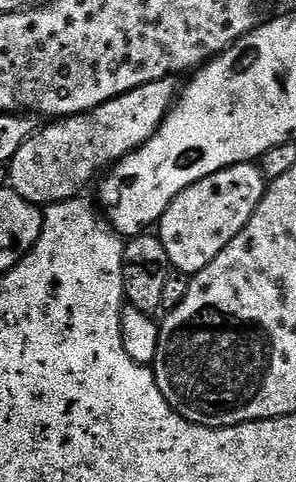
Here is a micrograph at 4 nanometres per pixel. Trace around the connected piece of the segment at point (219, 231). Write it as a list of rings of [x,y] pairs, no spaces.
[[[255,163],[229,164],[220,172],[210,172],[206,178],[193,180],[160,214],[158,235],[166,246],[169,265],[175,271],[195,274],[210,266],[218,254],[250,222],[266,191],[263,172]]]

